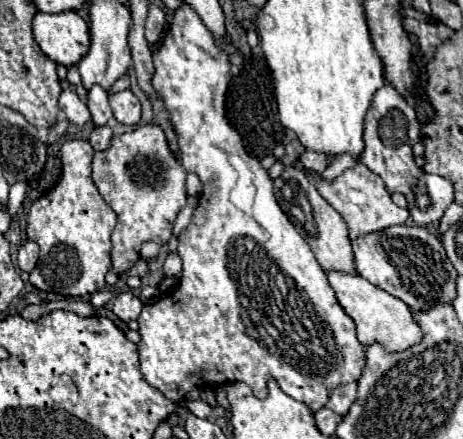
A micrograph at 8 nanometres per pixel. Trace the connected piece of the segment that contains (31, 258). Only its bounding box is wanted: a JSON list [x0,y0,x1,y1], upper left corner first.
[17,240,39,272]

